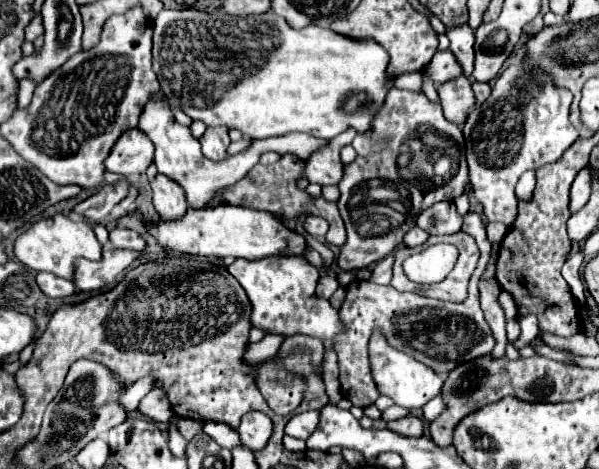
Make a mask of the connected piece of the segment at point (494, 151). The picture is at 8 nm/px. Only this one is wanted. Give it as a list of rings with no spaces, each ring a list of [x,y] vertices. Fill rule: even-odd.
[[[517,57],[495,81],[493,91],[489,99],[481,105],[469,111],[467,121],[463,125],[463,135],[467,143],[467,163],[471,173],[471,187],[477,197],[477,201],[485,209],[485,217],[489,221],[501,221],[507,227],[517,217],[517,199],[515,199],[515,185],[519,177],[529,169],[539,169],[547,163],[559,161],[559,157],[565,153],[565,149],[571,147],[581,135],[570,123],[569,107],[571,107],[573,95],[567,89],[559,89],[551,83],[551,77],[547,73],[535,73],[529,75],[525,67],[521,65],[521,57]]]

